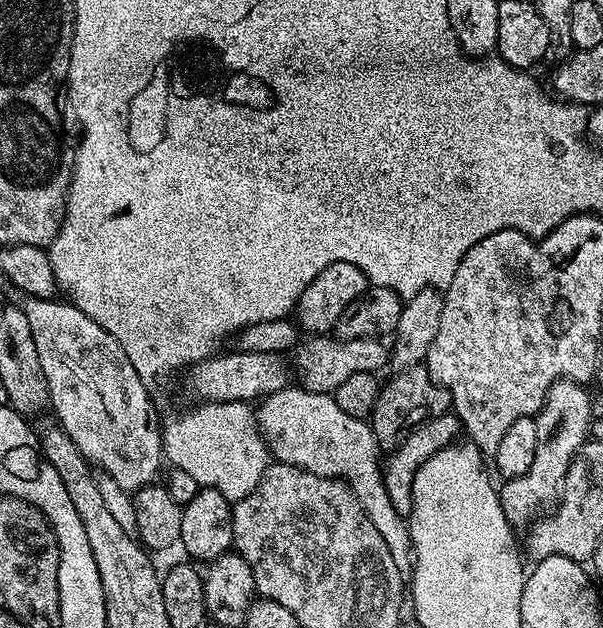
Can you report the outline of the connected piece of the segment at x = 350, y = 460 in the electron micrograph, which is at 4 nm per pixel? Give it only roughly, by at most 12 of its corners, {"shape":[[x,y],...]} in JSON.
{"shape":[[288,386],[256,407],[275,462],[344,480],[404,576],[411,531],[366,419]]}

